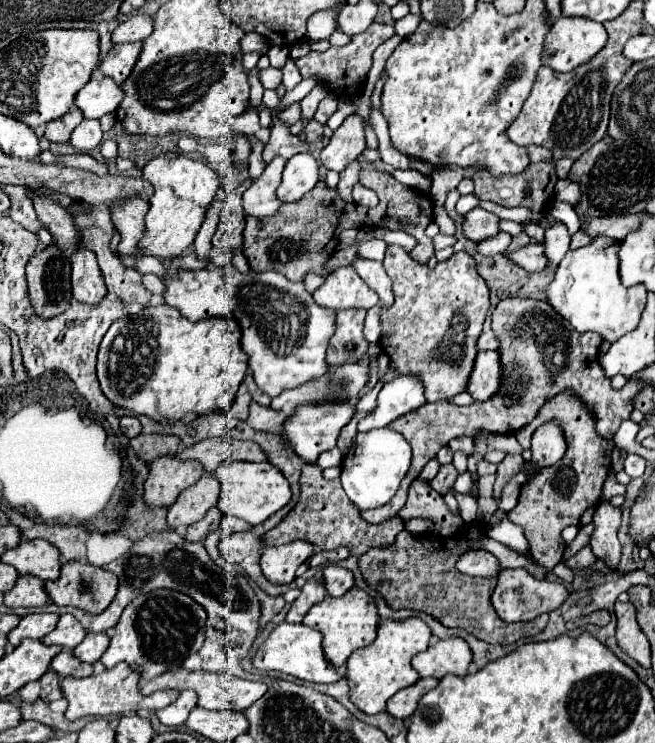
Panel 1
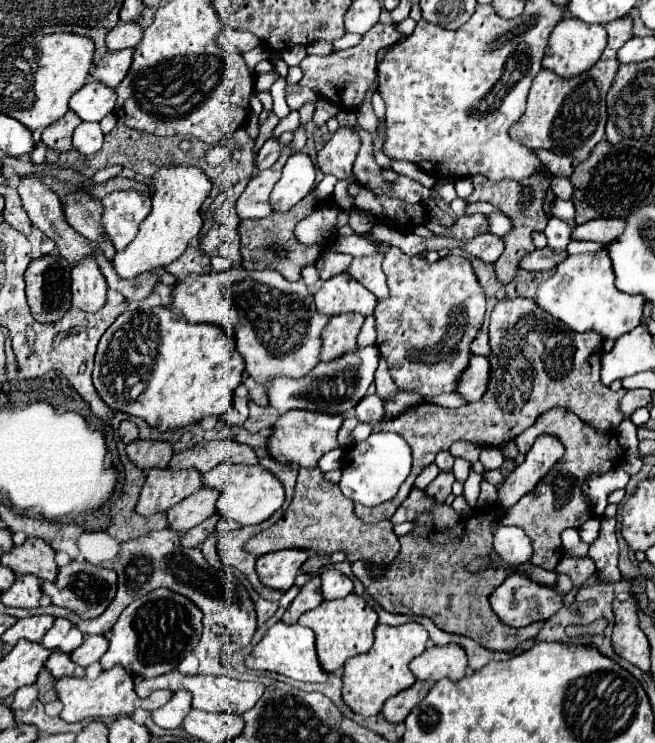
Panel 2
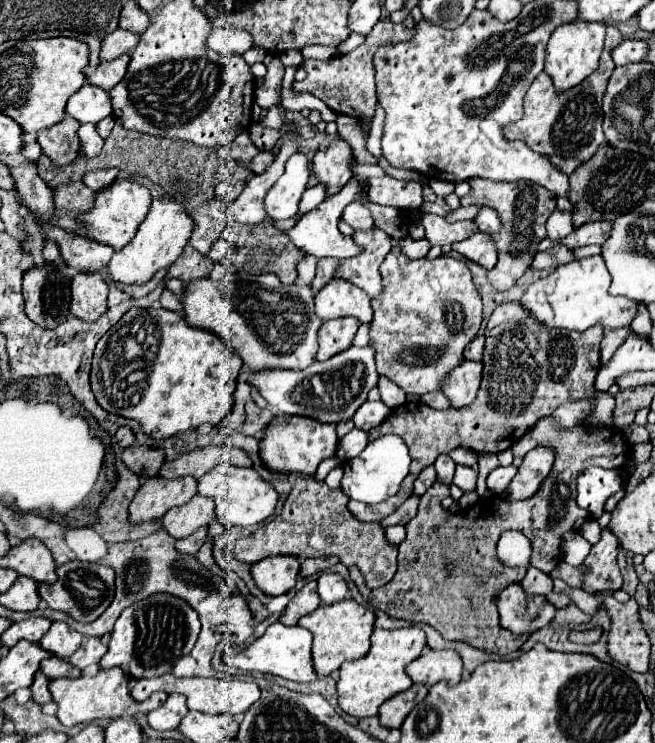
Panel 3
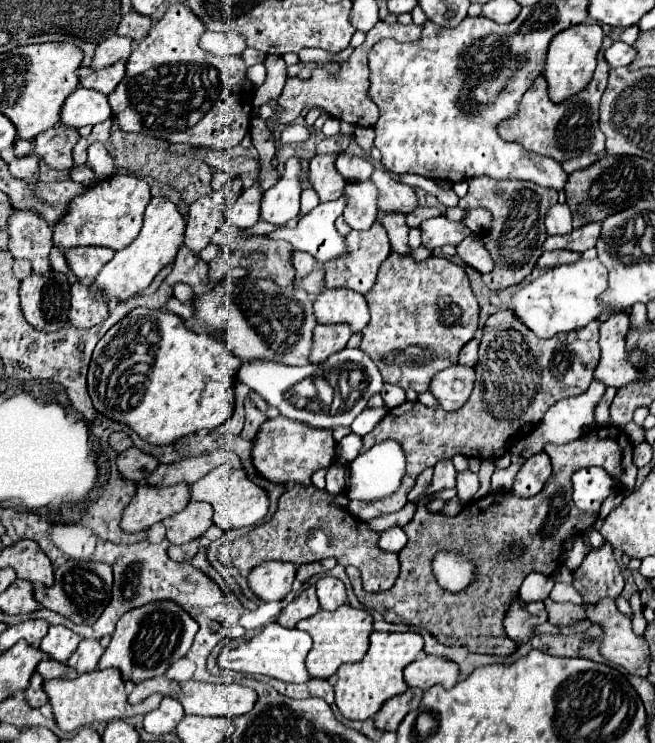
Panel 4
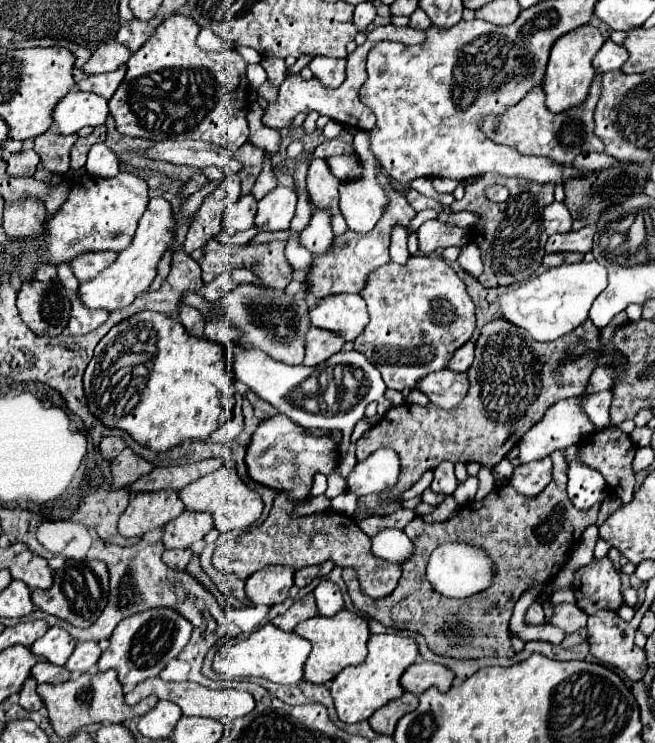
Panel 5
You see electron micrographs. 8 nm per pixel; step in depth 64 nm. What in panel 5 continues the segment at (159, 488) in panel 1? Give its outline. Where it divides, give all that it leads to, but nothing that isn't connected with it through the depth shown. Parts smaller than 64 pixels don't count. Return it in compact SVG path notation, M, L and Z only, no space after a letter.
M158 490L158 492L140 492L130 498L128 508L118 520L118 532L122 536L142 536L152 528L164 528L166 522L174 520L178 514L184 512L184 504L178 490Z

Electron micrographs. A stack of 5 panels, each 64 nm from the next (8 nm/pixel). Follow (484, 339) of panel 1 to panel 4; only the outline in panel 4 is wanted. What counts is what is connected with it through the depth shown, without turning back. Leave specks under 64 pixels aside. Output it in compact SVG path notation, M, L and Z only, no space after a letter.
M478 338L470 340L470 342L462 348L462 354L458 356L458 364L474 366L474 364L478 362L478 344L480 344L480 340L478 340Z

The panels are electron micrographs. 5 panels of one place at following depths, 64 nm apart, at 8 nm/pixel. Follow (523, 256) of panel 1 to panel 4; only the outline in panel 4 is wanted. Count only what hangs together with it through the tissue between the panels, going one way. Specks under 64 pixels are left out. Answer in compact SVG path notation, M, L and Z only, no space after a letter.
M552 250L552 252L544 252L538 260L538 268L540 270L548 270L548 268L556 268L560 264L572 264L580 258L580 252L570 252L570 250Z

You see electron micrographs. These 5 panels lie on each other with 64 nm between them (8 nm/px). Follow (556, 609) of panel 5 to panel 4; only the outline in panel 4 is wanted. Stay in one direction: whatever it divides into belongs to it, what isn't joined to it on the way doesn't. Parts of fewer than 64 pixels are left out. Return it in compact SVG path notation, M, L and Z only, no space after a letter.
M546 598L544 600L546 608L548 608L548 614L550 614L550 624L572 624L580 618L584 618L584 612L576 606L576 604L570 604L570 602L554 602L552 598Z

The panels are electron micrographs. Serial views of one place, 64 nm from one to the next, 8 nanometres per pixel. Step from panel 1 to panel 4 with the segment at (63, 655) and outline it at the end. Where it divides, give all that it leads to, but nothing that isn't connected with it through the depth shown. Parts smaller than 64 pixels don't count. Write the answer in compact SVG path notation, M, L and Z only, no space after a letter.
M42 660L40 666L38 666L40 674L44 680L52 680L52 678L76 678L78 672L74 668L70 668L68 664L62 664L62 662L56 662L56 660Z

